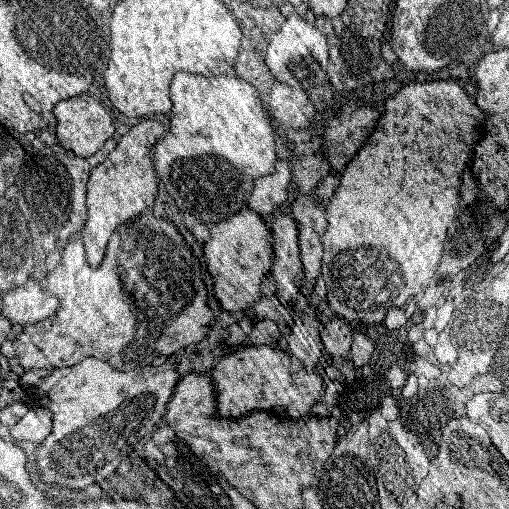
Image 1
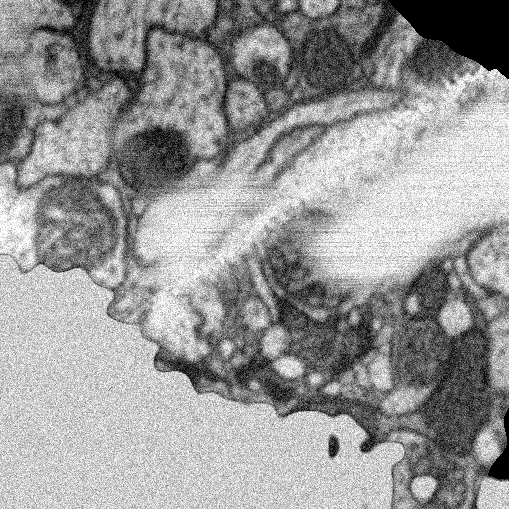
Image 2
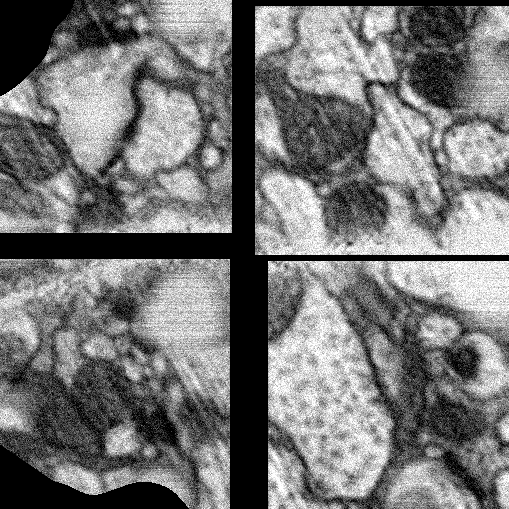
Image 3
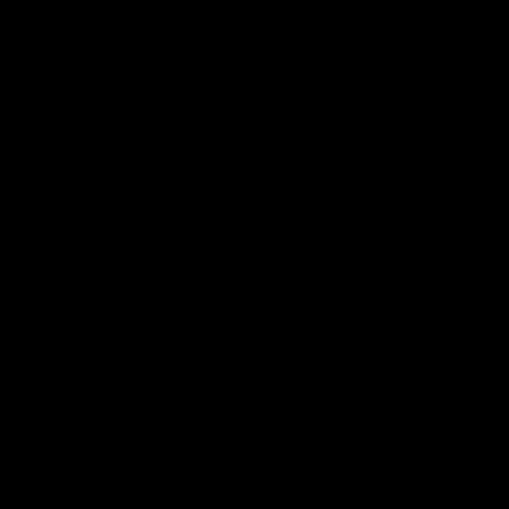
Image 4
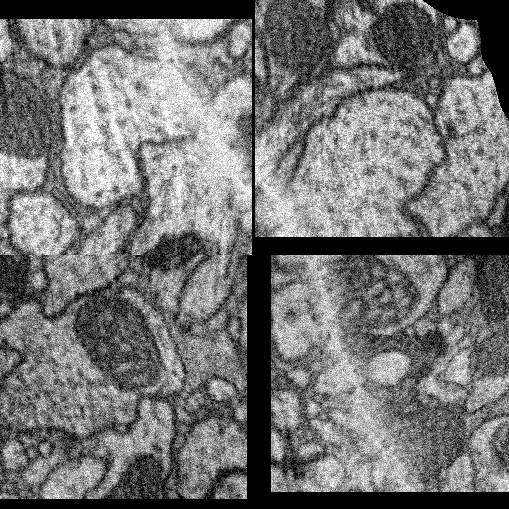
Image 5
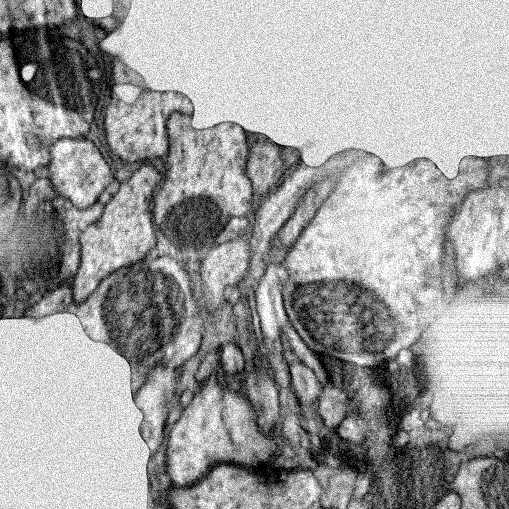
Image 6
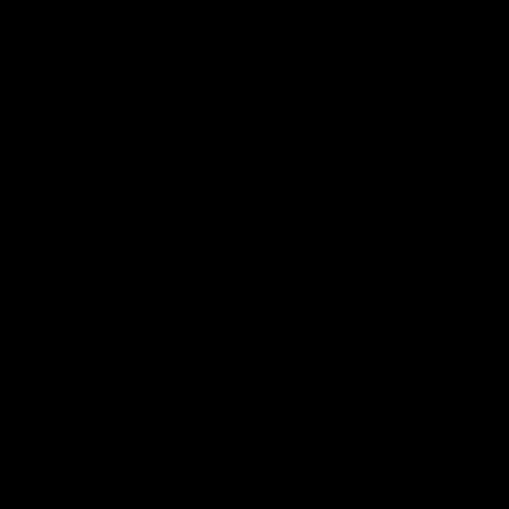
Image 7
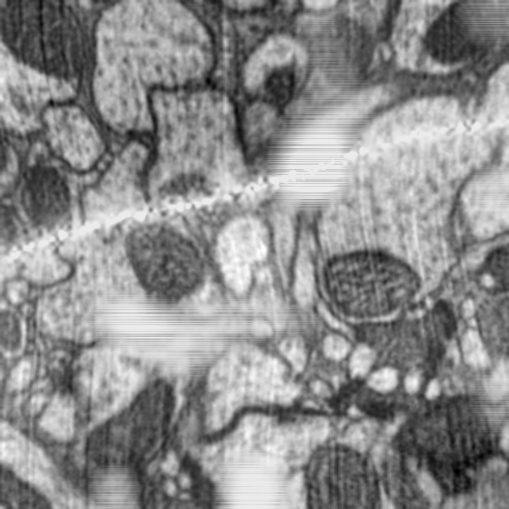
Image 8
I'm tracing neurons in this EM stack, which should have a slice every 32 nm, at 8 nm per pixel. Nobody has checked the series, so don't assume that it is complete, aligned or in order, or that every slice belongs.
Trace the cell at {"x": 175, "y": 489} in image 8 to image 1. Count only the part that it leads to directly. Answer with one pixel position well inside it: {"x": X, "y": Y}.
{"x": 152, "y": 450}

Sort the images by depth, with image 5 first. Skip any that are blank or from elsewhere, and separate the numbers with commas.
5, 6, 2, 8, 3, 1

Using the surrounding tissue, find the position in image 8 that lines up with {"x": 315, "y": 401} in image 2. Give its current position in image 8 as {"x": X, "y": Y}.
{"x": 421, "y": 413}

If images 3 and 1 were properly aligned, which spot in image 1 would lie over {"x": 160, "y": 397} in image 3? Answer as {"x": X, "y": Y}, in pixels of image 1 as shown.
{"x": 456, "y": 278}

